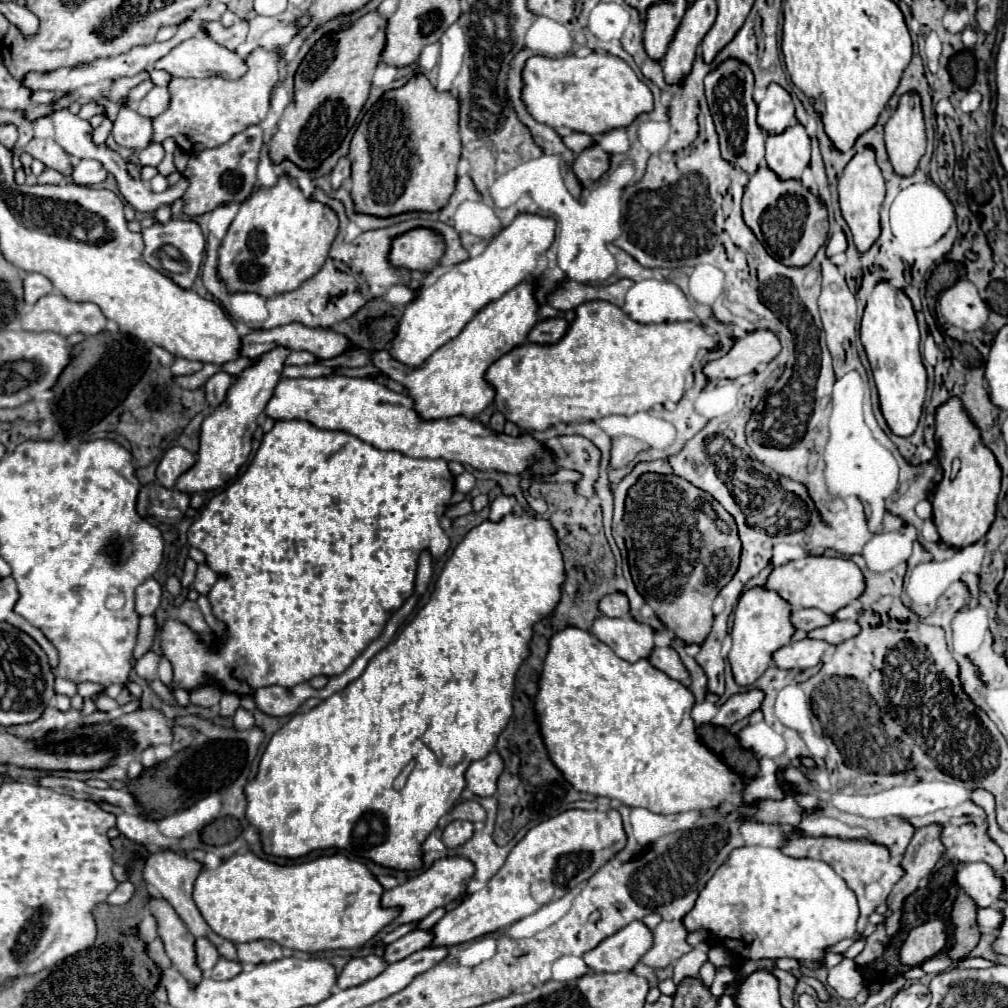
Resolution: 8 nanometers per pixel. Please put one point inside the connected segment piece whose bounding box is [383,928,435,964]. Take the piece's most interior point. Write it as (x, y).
(416, 939)

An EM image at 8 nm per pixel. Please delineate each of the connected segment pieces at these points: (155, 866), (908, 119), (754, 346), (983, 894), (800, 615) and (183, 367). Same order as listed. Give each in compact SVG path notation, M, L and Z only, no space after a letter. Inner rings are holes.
M163 850L163 852L155 852L151 854L147 860L145 860L145 870L143 870L143 878L147 884L151 884L155 890L159 890L163 894L163 898L175 908L175 912L179 914L179 918L185 922L185 926L189 928L189 932L195 936L195 938L201 938L203 934L217 946L219 954L225 956L225 958L231 958L231 960L237 960L237 954L235 954L235 946L233 942L217 936L209 924L203 920L201 912L197 910L197 904L193 902L193 884L195 884L195 878L197 874L201 872L201 864L195 862L195 860L189 860L187 856L183 854L177 854L175 850Z
M905 92L901 96L897 110L885 124L885 144L887 144L887 154L895 172L901 176L913 174L919 164L919 158L925 154L925 122L923 122L921 98L917 92Z
M755 330L745 338L739 338L731 352L705 366L705 374L711 380L737 378L749 372L757 372L769 364L781 352L781 342L771 330Z
M961 864L955 874L957 884L975 900L979 908L997 906L1003 898L1003 878L989 864Z
M795 608L791 614L791 622L795 628L811 632L815 628L821 628L821 626L835 622L835 614L819 612L817 608Z
M175 358L173 366L171 366L171 372L177 374L177 376L189 376L189 374L195 374L203 368L203 362L193 362L193 360L185 360L185 358Z

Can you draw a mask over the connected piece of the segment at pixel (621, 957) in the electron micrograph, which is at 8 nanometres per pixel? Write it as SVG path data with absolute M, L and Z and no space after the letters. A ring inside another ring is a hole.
M637 920L603 940L597 948L587 952L583 960L595 972L633 970L633 966L651 948L651 940L651 930Z

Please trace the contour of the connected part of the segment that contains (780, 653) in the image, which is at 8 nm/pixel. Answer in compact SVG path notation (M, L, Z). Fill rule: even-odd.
M805 638L799 642L791 642L783 648L779 648L773 654L773 662L779 668L791 670L791 668L811 668L815 664L819 664L821 656L831 648L831 644L827 644L825 640L815 640L815 638Z

